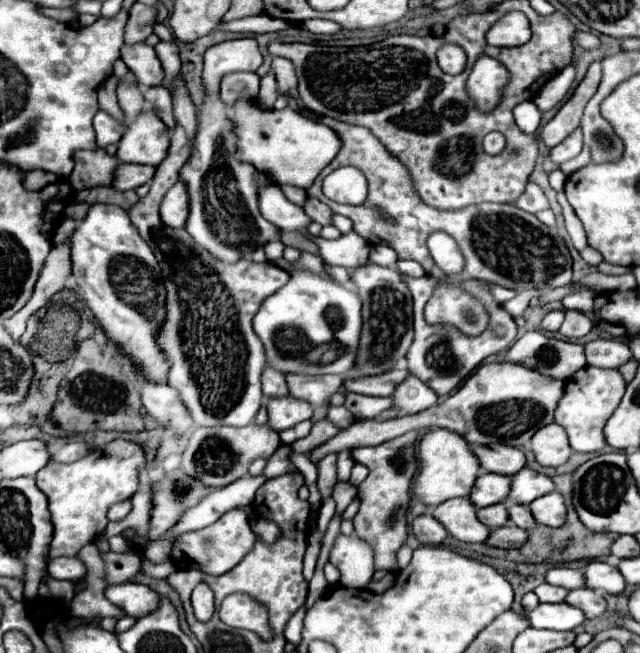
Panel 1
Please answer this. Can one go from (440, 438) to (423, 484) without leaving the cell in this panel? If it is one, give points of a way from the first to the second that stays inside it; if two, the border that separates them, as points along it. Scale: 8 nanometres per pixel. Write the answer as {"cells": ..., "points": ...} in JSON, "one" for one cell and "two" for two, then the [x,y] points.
{"cells":"one","points":[[438,461]]}

